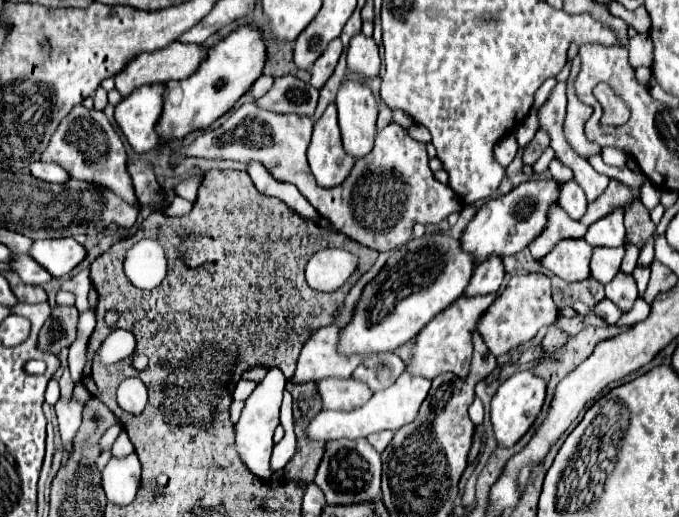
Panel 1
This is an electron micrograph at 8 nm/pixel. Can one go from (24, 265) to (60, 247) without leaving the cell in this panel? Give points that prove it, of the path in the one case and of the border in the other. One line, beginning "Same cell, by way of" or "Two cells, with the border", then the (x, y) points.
Two cells, with the border (29, 253), (41, 266), (43, 266), (44, 269), (48, 270), (48, 273), (52, 274), (53, 278)

